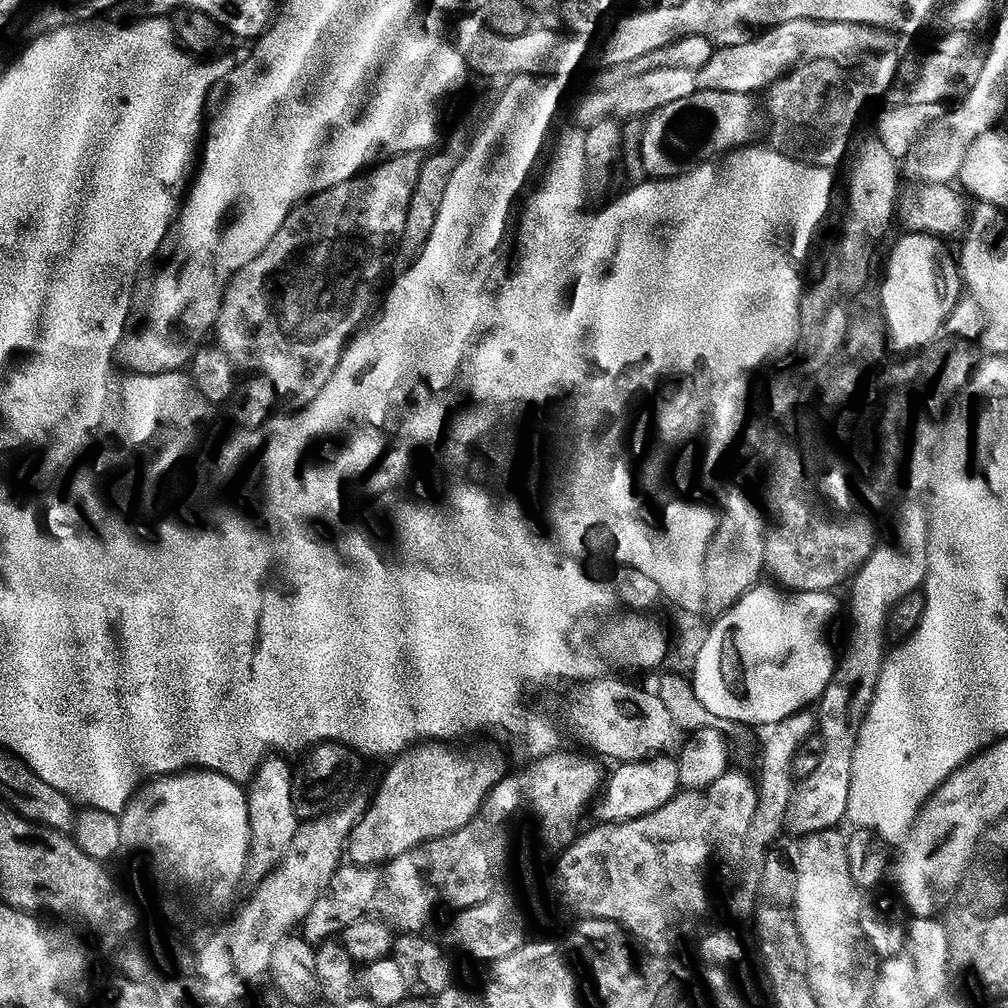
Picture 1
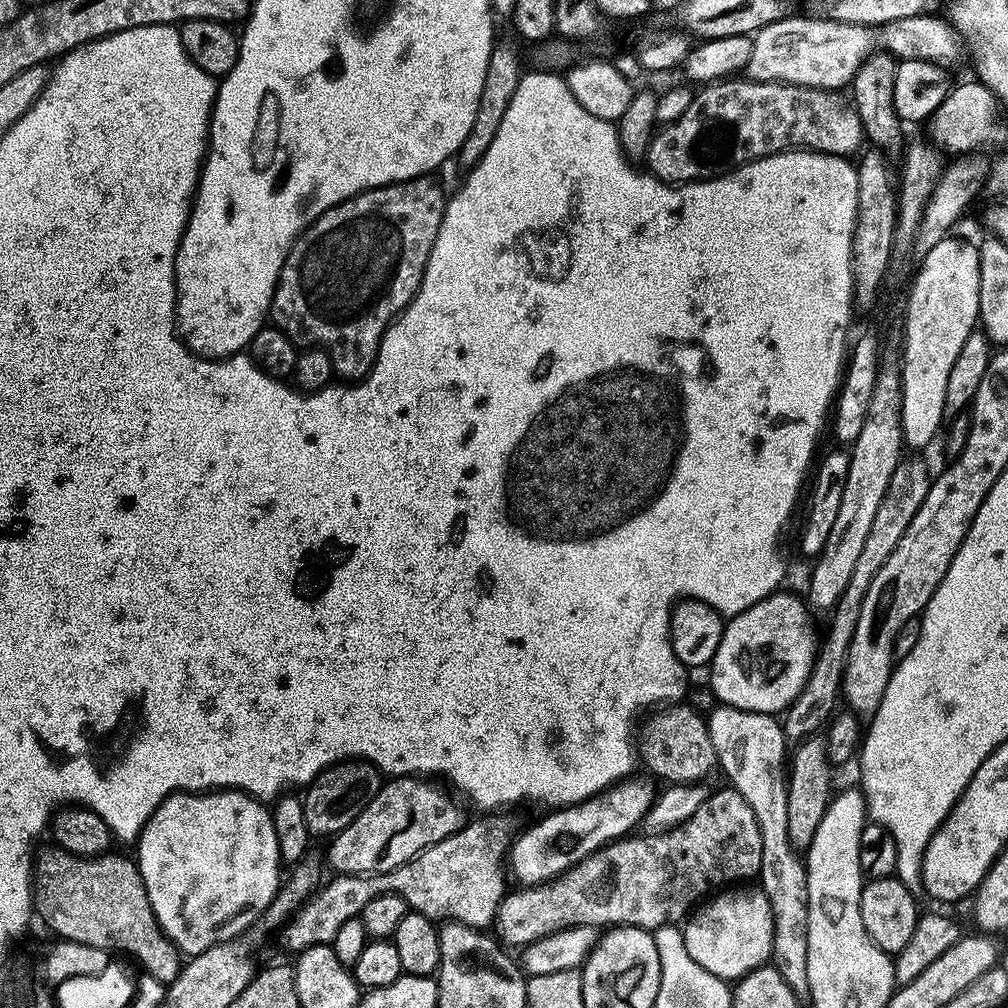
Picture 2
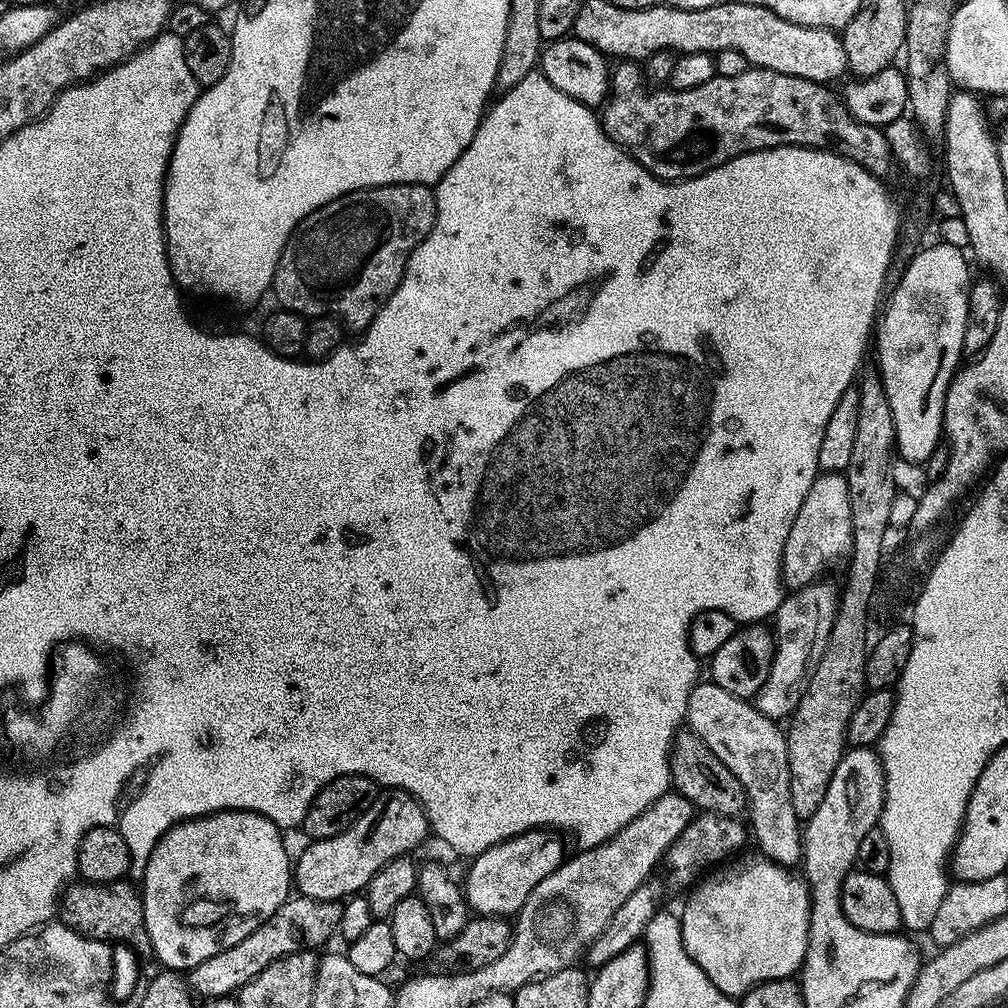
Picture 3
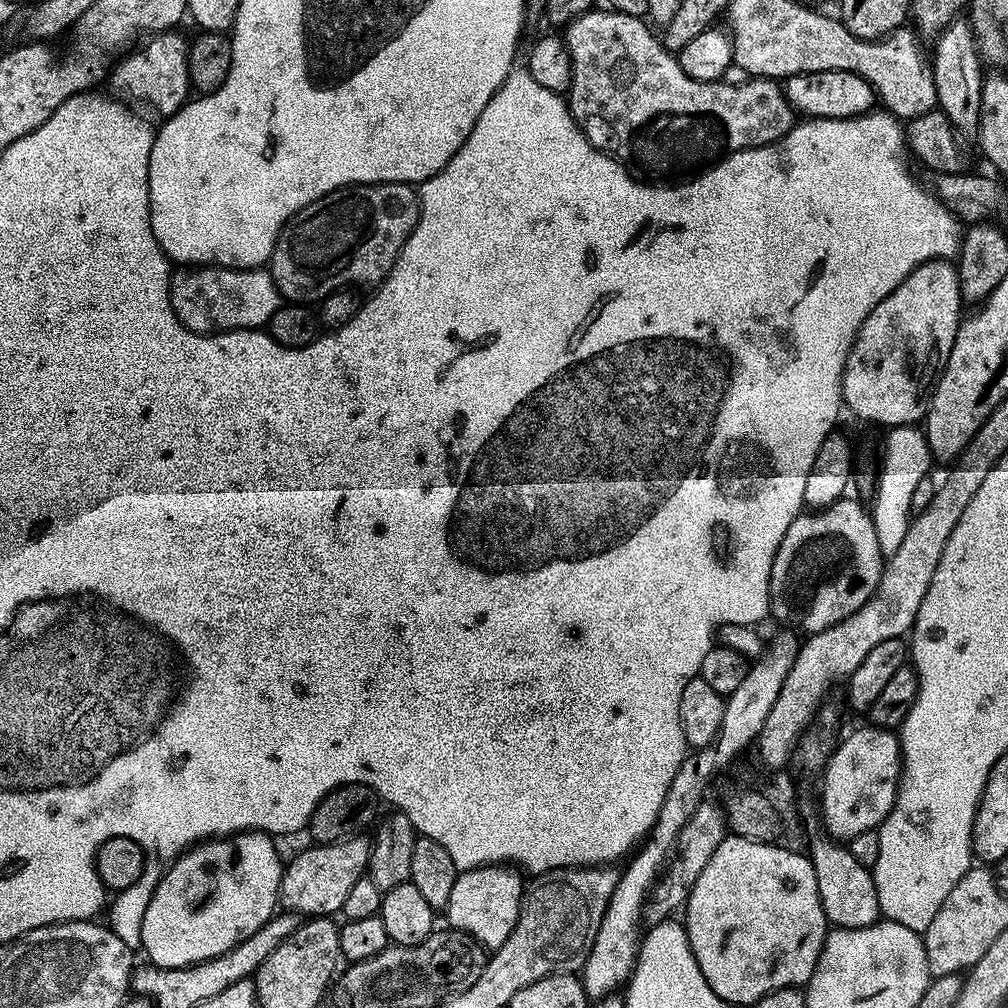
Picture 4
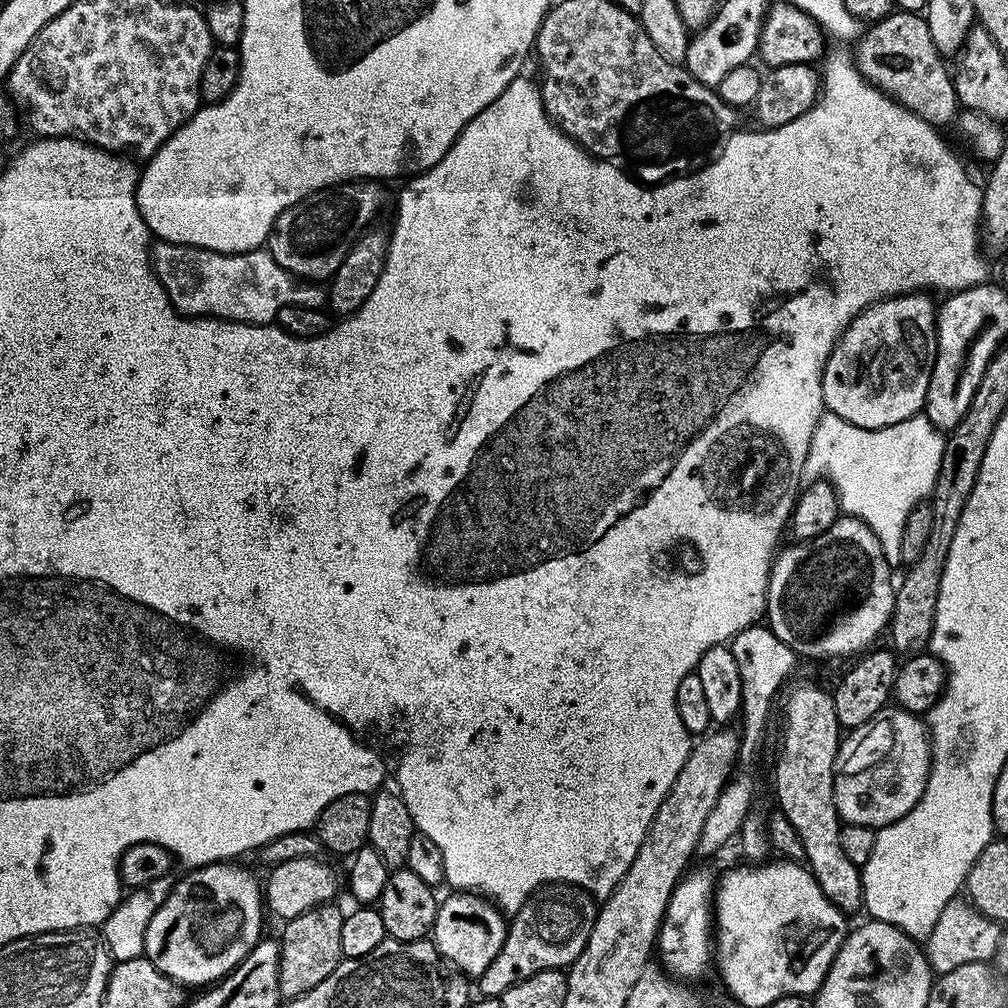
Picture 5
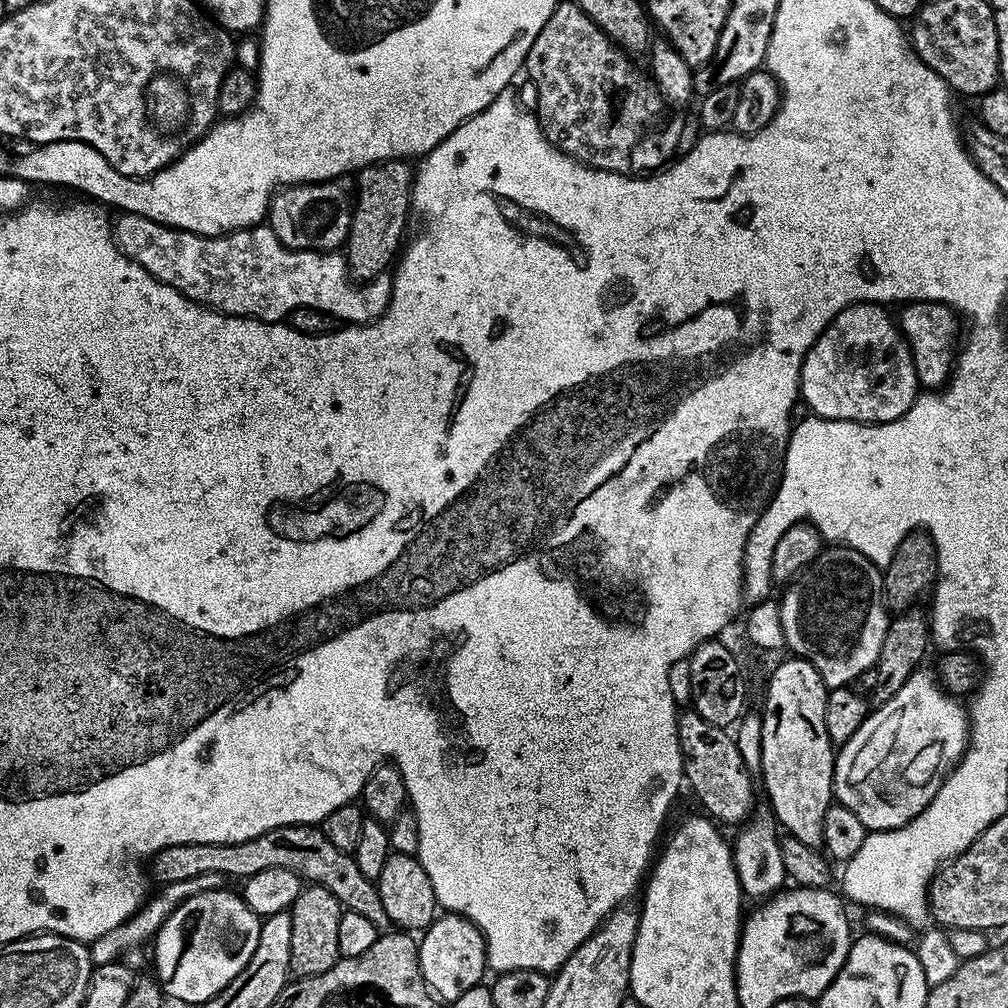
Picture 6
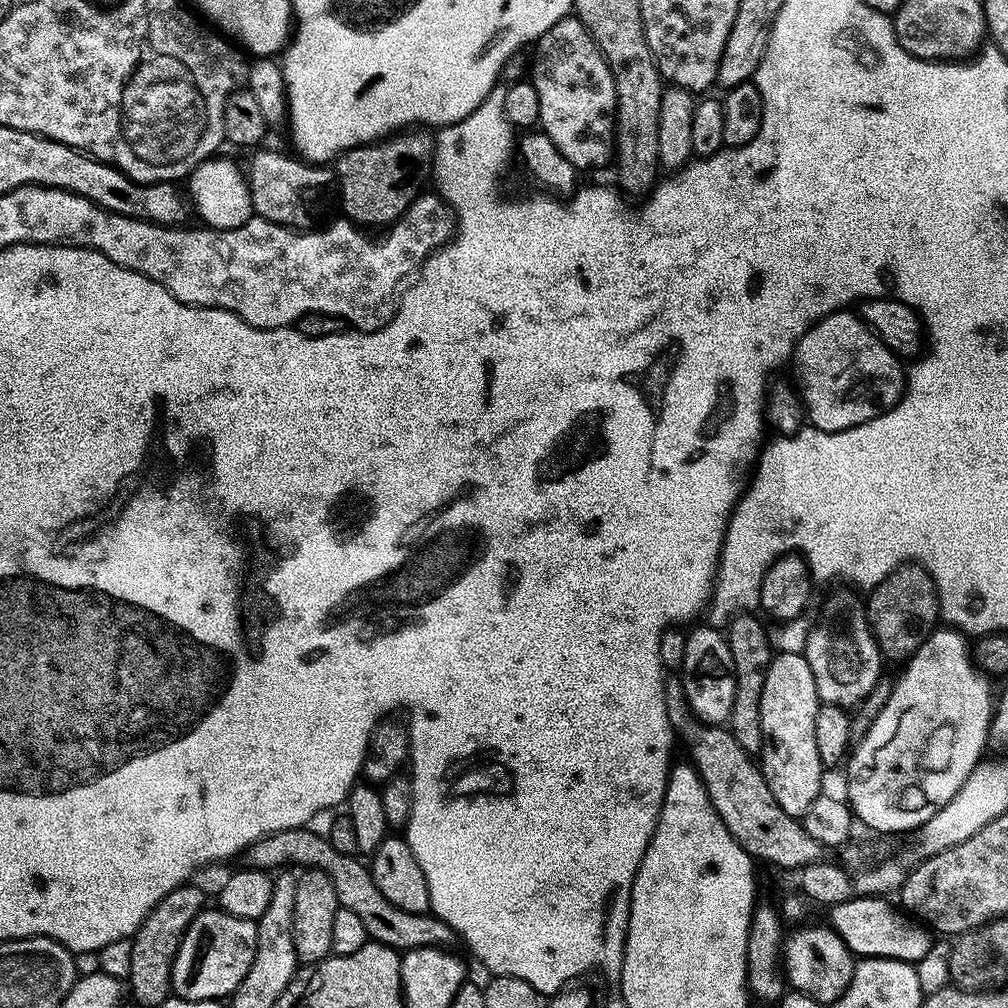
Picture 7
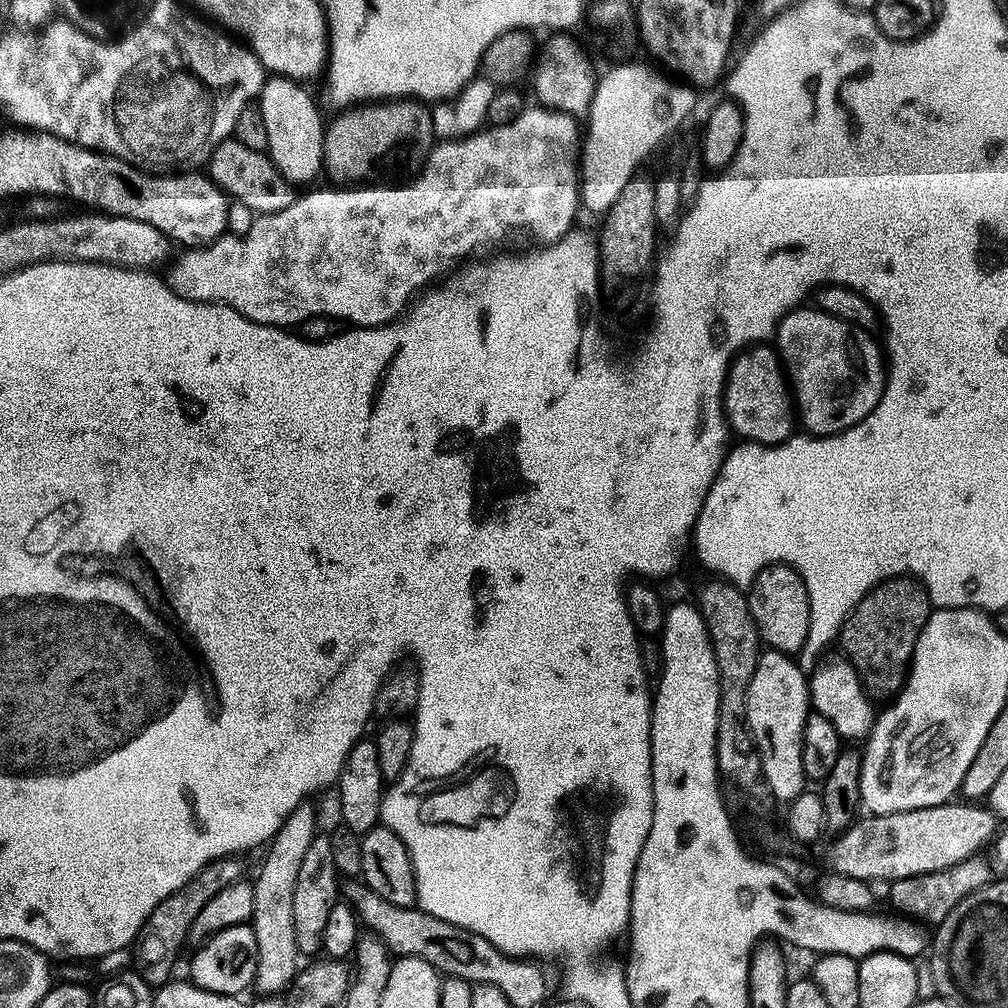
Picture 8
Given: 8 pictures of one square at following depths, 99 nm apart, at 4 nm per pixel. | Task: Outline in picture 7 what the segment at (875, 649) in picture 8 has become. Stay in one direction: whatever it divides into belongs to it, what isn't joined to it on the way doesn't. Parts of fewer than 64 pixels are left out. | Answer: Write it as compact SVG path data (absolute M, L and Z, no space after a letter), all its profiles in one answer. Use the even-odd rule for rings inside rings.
M915 562L895 568L881 584L871 589L867 596L868 625L876 636L876 645L880 647L880 655L885 661L907 661L908 657L920 648L922 641L932 633L941 619L939 594L936 592L932 576Z

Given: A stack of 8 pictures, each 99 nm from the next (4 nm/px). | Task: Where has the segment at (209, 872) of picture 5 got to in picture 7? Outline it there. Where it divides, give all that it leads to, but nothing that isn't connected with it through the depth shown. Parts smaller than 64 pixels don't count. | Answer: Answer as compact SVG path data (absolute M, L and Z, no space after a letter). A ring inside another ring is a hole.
M205 907L192 919L172 967L172 990L182 1000L220 1000L246 978L256 957L257 921L232 916L219 907Z

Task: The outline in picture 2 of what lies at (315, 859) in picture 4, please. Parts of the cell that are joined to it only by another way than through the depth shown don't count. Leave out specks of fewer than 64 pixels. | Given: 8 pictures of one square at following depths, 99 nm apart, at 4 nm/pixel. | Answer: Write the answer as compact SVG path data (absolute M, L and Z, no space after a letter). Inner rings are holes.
M398 776L381 783L378 794L368 803L366 810L362 810L362 814L358 814L358 818L354 818L350 826L331 837L329 844L332 845L328 848L329 866L336 872L344 872L345 877L392 871L402 867L407 860L413 860L419 852L425 852L430 846L442 842L450 834L463 828L466 817L439 786L441 787L439 783L431 779L416 776Z

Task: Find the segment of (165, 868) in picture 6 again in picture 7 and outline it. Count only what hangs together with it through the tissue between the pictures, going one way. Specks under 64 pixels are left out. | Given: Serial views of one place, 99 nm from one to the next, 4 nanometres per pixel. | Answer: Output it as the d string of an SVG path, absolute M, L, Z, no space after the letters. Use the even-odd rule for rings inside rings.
M311 827L287 828L281 832L272 832L268 836L262 836L247 849L246 856L249 856L251 867L261 870L280 870L285 866L296 866L301 864L301 869L320 868L334 882L336 891L336 903L341 908L358 914L360 921L366 926L369 937L375 943L385 944L397 950L409 948L439 948L448 946L454 933L452 927L442 922L437 916L428 912L422 914L410 914L406 910L398 910L386 898L382 898L382 890L374 886L374 878L369 865L364 864L363 859L356 856L347 856L338 850L328 841L327 835L311 832Z

